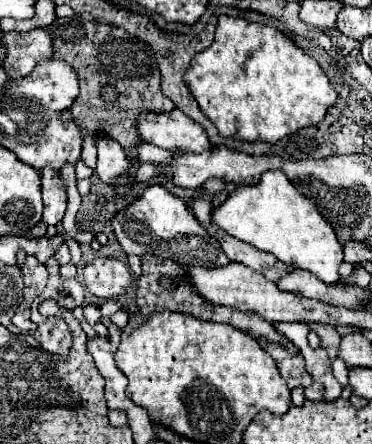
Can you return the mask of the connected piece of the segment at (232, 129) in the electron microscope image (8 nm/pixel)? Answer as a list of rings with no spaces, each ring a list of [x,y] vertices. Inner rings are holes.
[[[236,16],[218,18],[212,46],[192,58],[184,74],[184,82],[198,102],[200,110],[214,122],[220,136],[248,142],[276,142],[300,128],[314,126],[338,98],[336,88],[322,72],[318,62],[310,58],[302,48],[298,48],[286,34],[276,28],[248,22],[246,18]]]

